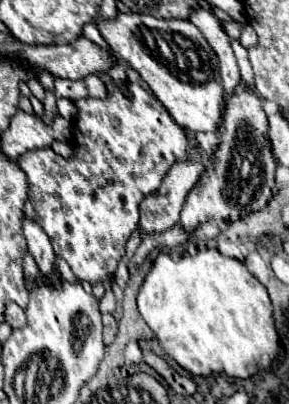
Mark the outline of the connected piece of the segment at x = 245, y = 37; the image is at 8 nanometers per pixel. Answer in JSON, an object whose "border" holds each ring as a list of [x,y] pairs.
{"border":[[[245,25],[239,43],[241,43],[245,49],[253,49],[253,47],[257,47],[257,33],[253,31],[251,25]]]}

